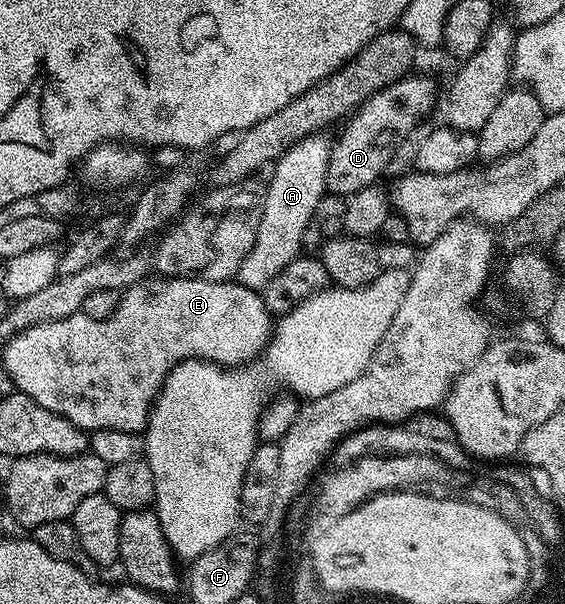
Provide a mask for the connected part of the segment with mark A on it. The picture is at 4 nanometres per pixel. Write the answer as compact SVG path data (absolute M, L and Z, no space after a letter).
M311 135L290 146L273 162L274 174L271 175L270 182L264 185L256 243L238 268L236 280L239 285L247 285L249 289L259 291L265 289L272 275L279 273L294 257L303 252L304 227L308 227L312 211L316 211L326 193L330 147L331 142L325 141L322 135Z

